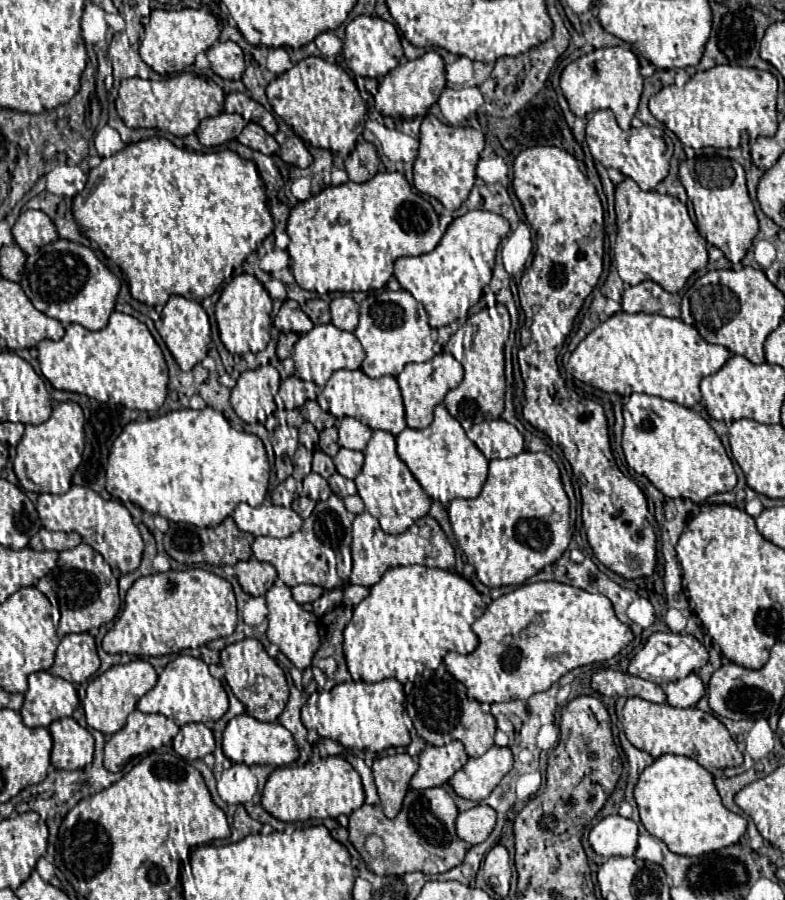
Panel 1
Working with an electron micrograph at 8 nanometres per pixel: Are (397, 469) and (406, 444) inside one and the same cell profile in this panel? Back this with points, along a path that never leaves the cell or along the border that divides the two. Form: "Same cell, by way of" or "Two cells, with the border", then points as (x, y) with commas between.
Two cells, with the border (396, 437), (396, 449), (399, 458), (407, 464), (411, 474), (415, 476), (417, 482), (421, 484), (423, 490), (432, 498), (432, 501)

